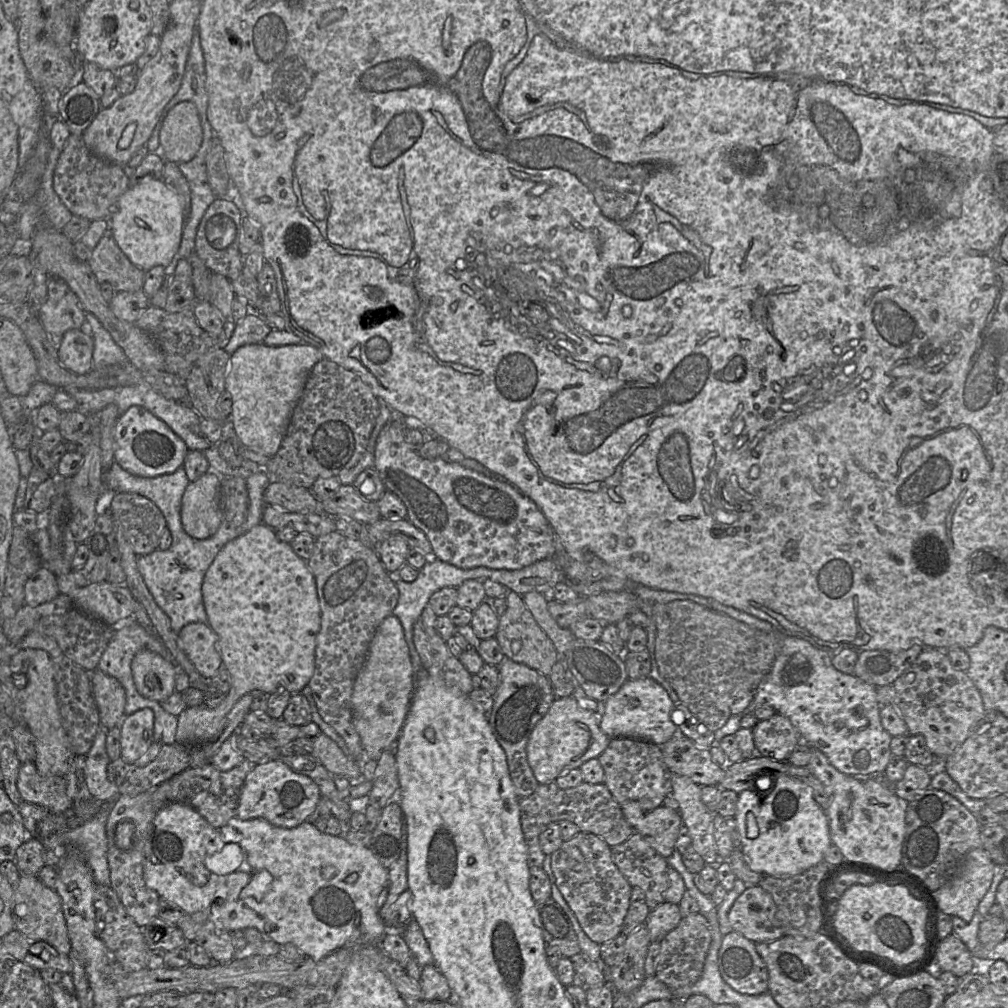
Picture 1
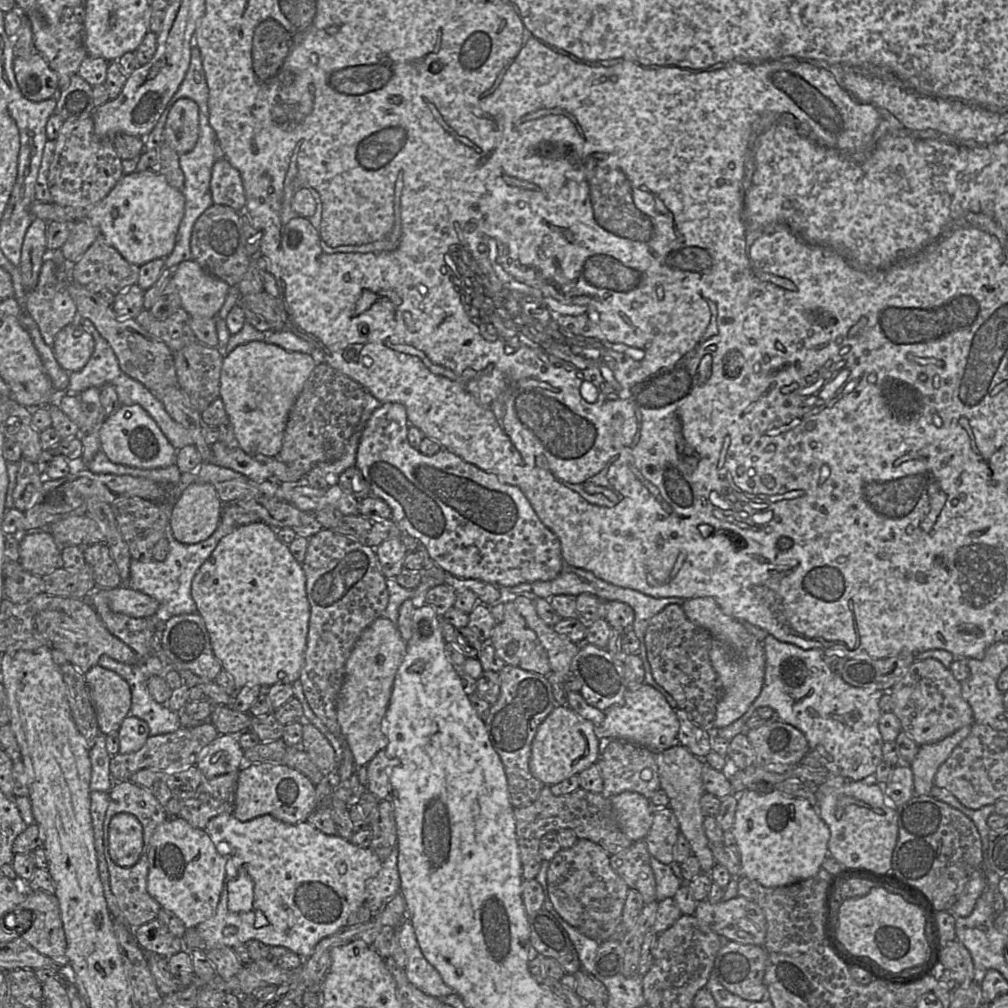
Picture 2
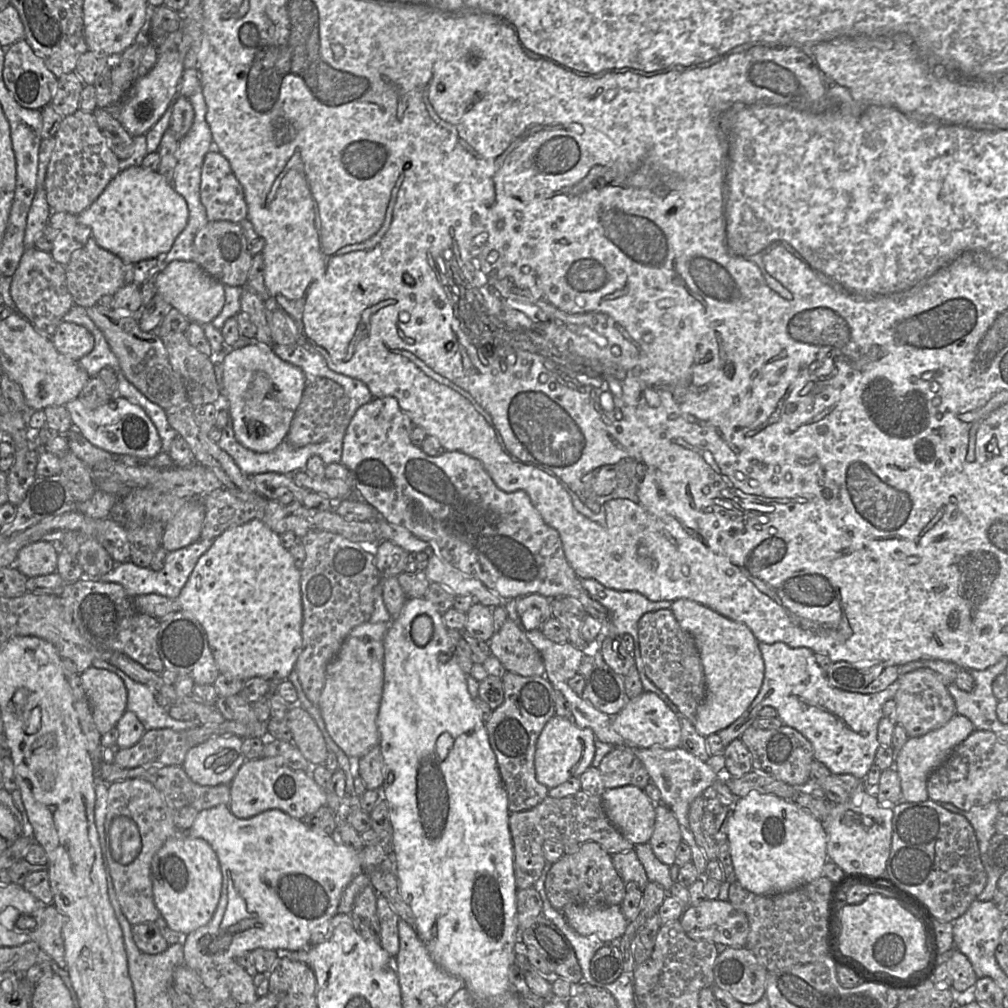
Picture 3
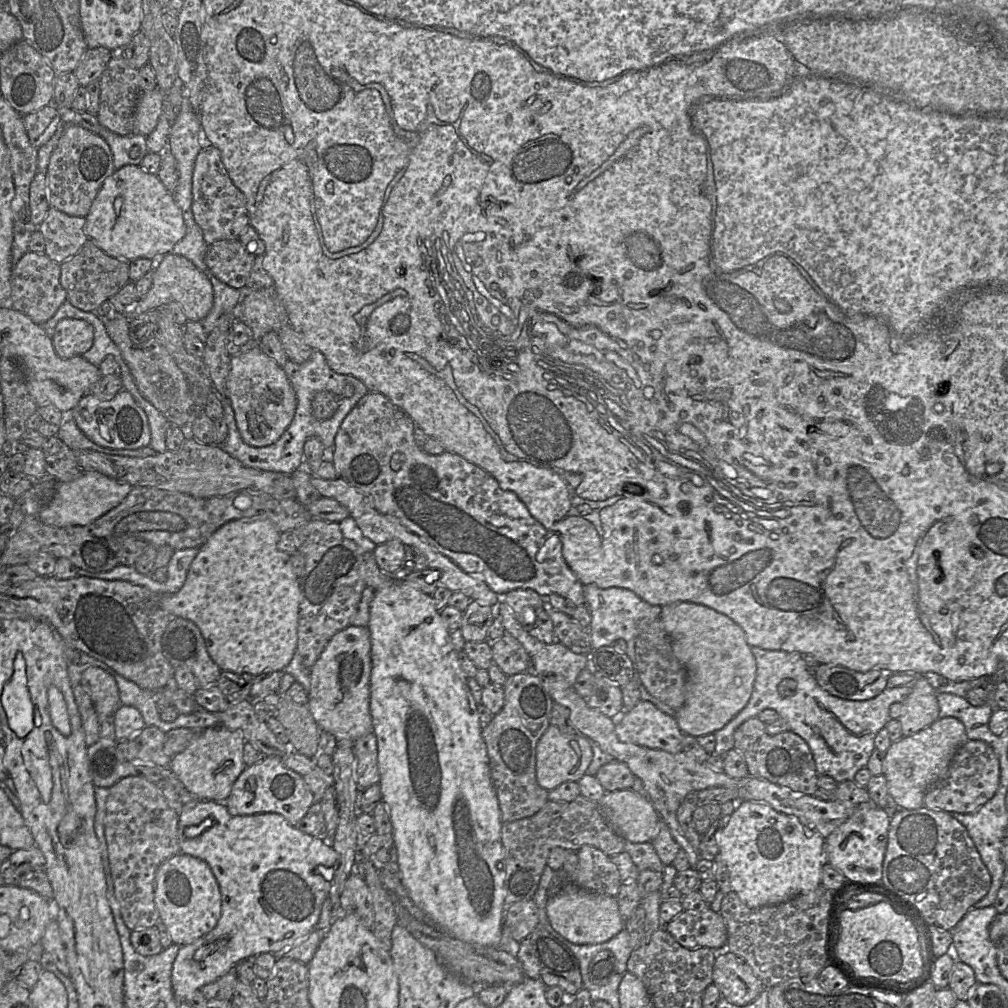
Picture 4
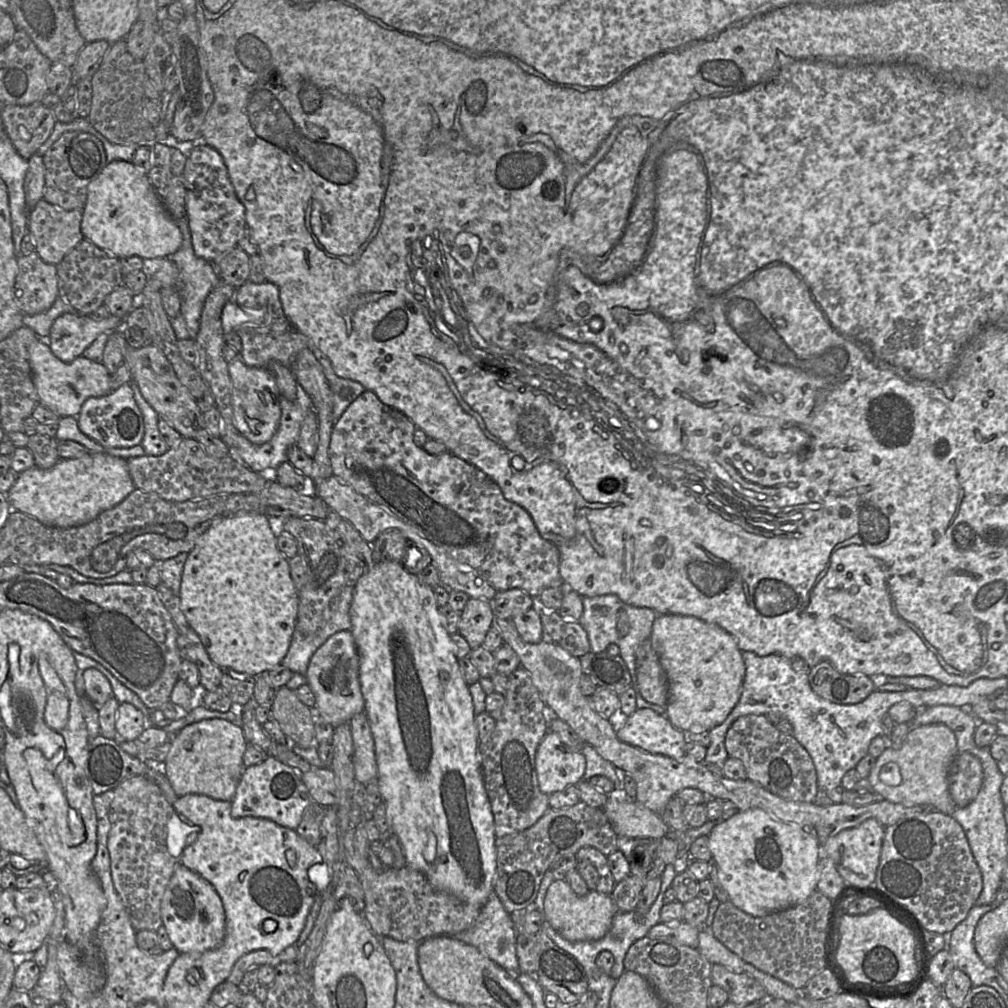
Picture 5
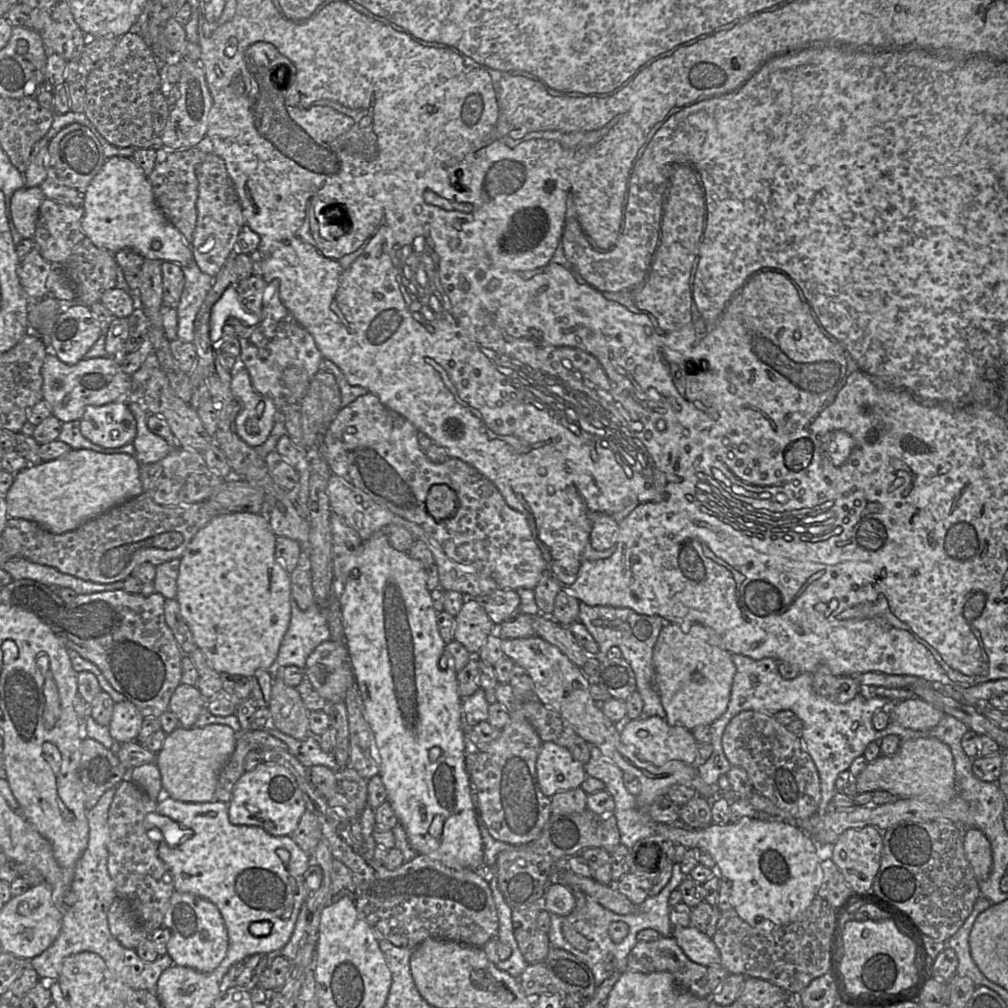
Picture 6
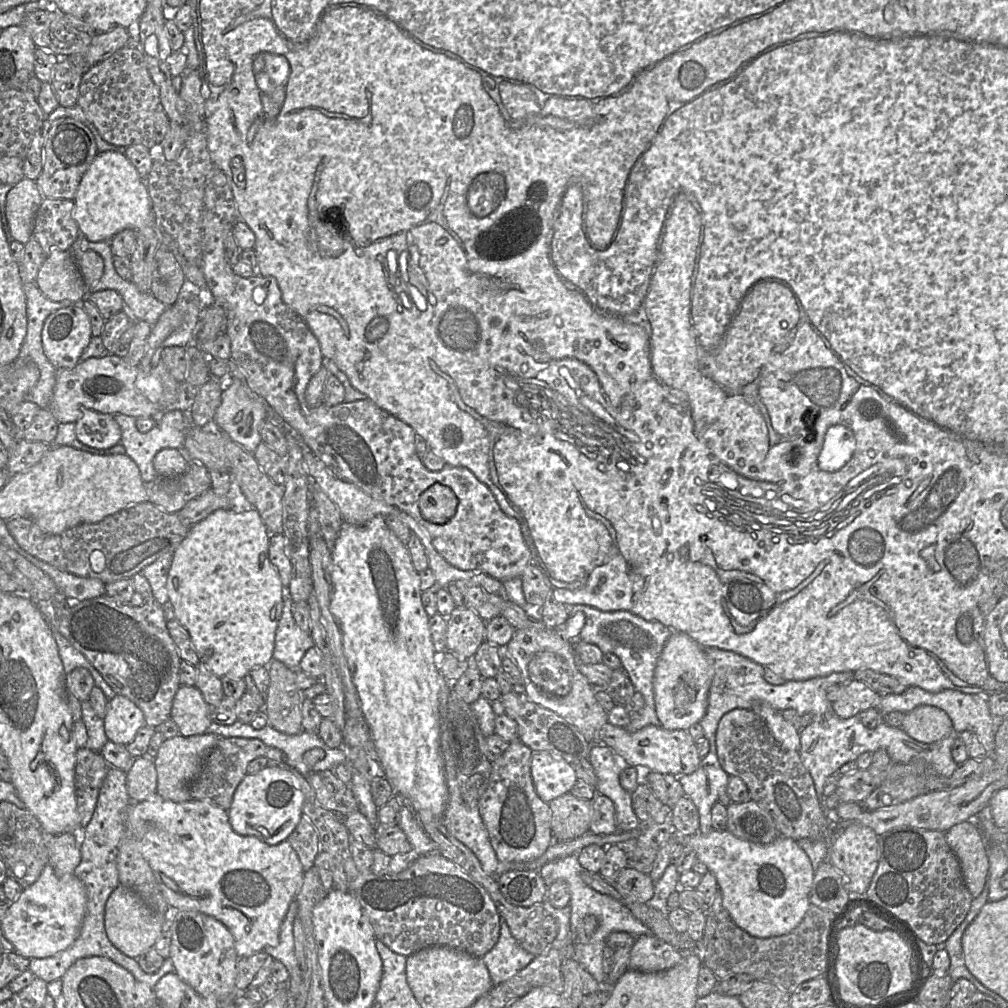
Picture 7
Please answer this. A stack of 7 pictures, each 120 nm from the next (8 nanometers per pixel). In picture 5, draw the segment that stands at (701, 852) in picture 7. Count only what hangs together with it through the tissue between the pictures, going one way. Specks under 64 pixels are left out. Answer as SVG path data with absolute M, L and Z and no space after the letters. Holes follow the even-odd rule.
M625 789L609 793L602 809L618 836L661 839L670 831L660 815L629 798ZM752 808L721 822L708 837L730 901L751 916L764 917L788 909L817 890L820 844L796 823L775 820L763 809Z

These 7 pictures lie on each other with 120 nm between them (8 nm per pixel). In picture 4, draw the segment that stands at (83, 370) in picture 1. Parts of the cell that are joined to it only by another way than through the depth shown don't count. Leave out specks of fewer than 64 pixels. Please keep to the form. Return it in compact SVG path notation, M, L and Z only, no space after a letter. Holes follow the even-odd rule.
M64 318L51 335L56 354L63 359L82 356L93 345L94 329L81 319Z

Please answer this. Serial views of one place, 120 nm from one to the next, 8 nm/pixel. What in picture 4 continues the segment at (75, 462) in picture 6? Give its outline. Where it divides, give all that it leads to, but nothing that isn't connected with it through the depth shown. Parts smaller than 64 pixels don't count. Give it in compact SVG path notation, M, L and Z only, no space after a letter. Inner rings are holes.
M84 471L70 482L58 483L52 502L37 517L44 524L55 527L86 526L118 506L132 488L128 483L118 482L99 472Z

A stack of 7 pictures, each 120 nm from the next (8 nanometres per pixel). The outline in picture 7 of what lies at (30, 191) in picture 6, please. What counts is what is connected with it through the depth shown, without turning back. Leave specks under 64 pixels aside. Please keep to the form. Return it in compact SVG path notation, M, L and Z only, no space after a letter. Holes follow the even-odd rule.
M25 177L7 193L5 212L10 233L23 245L32 238L34 218L43 198L36 182Z

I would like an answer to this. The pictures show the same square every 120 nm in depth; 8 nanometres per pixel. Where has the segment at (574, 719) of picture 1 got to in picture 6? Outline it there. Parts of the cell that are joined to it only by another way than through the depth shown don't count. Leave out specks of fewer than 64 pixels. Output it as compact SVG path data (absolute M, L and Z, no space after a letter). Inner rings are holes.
M550 741L541 744L536 775L541 792L548 798L580 787L587 776L584 765L572 757L569 749Z

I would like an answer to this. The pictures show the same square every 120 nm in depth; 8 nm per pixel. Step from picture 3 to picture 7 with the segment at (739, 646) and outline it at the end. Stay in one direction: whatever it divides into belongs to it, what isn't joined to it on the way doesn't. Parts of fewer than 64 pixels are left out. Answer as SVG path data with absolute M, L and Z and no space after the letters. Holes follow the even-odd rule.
M671 631L658 658L653 677L656 715L667 730L688 730L707 711L708 695L715 674L703 648L687 634Z

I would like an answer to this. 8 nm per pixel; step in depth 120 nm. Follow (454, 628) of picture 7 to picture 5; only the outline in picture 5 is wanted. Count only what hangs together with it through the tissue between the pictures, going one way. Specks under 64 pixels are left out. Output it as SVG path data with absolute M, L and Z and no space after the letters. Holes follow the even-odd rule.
M469 598L460 613L459 630L472 649L481 646L495 622L492 603L485 599Z

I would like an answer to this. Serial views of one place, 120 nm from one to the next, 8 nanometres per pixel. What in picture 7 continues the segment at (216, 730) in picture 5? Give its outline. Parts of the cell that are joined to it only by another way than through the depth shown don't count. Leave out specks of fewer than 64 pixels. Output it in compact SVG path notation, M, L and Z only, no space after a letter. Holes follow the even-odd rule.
M212 733L184 737L177 735L171 739L164 739L153 763L157 772L156 793L164 799L173 802L186 802L192 799L190 786L199 776L204 760L215 747L219 736Z

